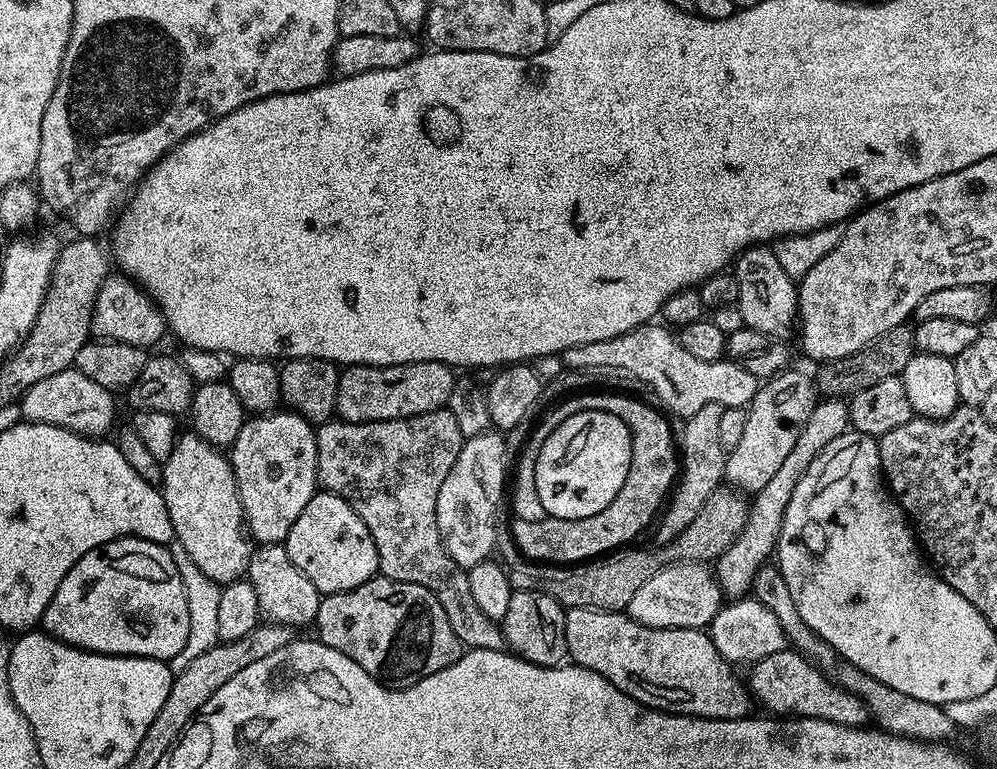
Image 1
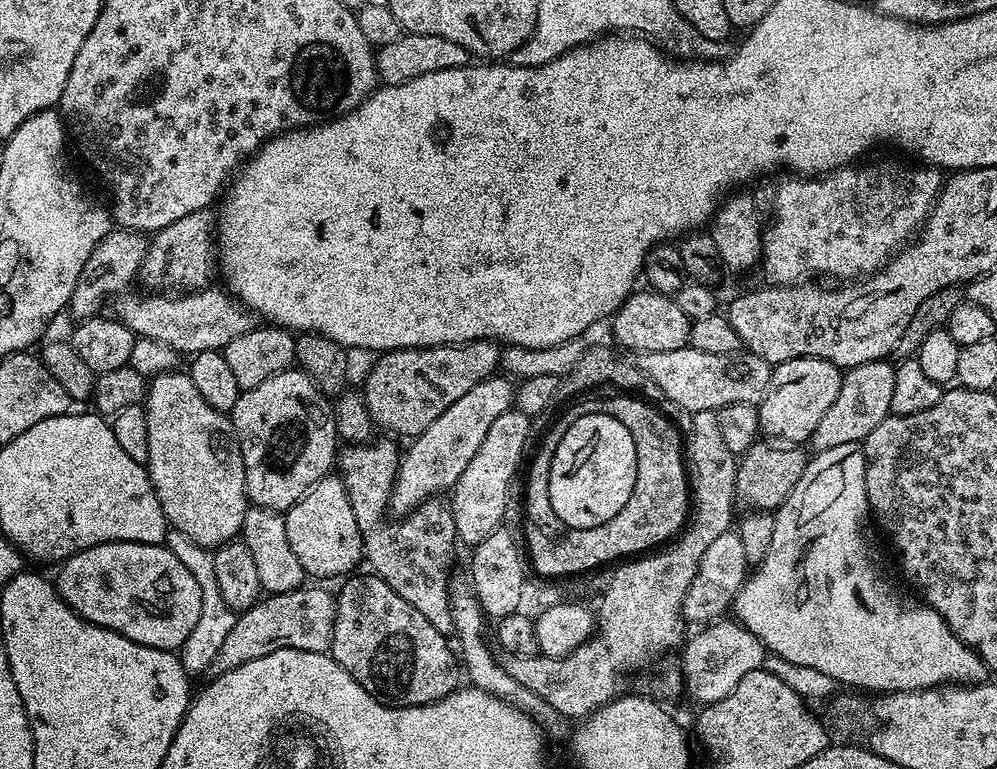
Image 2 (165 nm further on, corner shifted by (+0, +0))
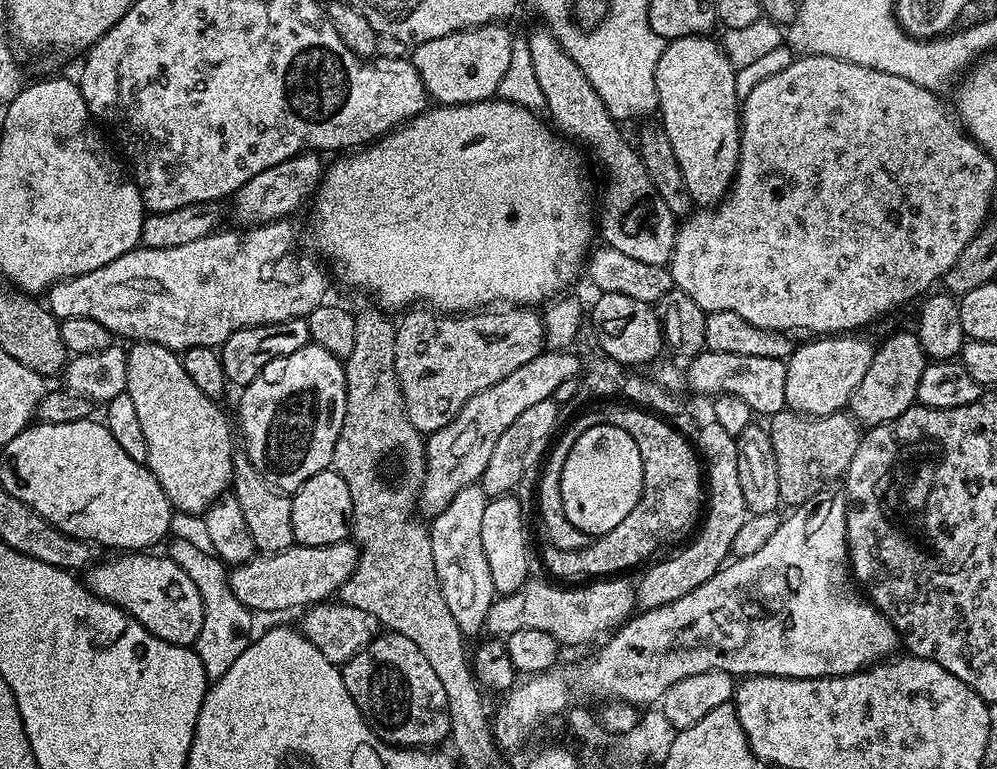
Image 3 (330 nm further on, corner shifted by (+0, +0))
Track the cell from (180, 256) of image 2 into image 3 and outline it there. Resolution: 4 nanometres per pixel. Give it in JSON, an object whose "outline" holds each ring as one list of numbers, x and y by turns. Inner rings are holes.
{"outline":[[309,150,300,152,294,158,286,158,286,162,278,162,278,166,270,166,270,170,262,170,262,174,254,174,254,178,239,188,234,197,236,220,240,223,237,225,269,224,291,217,291,212,320,187,326,167,325,161,320,160,323,159]]}

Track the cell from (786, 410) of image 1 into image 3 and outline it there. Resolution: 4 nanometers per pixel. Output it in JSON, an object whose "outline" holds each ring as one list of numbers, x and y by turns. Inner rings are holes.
{"outline":[[828,334,823,338,812,338,809,341,809,344,804,344,801,348,799,345,792,355,787,357,787,407,793,412,799,412,801,416,825,416,847,409,858,382,862,382,866,370,870,370,874,344,868,340,863,340,860,334]]}

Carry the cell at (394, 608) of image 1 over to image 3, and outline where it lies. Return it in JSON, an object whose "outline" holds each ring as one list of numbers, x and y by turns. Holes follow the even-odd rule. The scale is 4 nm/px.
{"outline":[[394,630,381,631,343,665,342,671,350,698,354,698,373,725,380,727,380,739,398,748,427,749,443,745,440,743,449,739,450,710,446,706,446,690,442,690,442,681,434,674,426,654,422,654,410,638]]}

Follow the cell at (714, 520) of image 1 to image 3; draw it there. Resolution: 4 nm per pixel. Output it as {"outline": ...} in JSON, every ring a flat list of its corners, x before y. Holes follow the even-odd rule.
{"outline":[[785,410,771,416,766,427,772,435,774,458,778,462,780,498,785,505,792,504,788,506,817,499,831,480,839,476,841,479,850,462,854,462,854,454,858,454,862,435,861,425,844,410,825,416,801,416,799,412]]}

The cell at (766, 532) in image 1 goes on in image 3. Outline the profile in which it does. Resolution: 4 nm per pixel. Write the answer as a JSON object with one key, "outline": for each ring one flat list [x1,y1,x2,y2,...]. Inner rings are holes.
{"outline":[[915,331,896,332,881,348,879,345,872,353,870,370,866,370,862,382,858,382,850,401,850,415,856,419,856,423,865,429,870,429,898,418,907,408,913,407,917,403,918,381,922,378,925,363,926,357,920,345,919,335]]}

